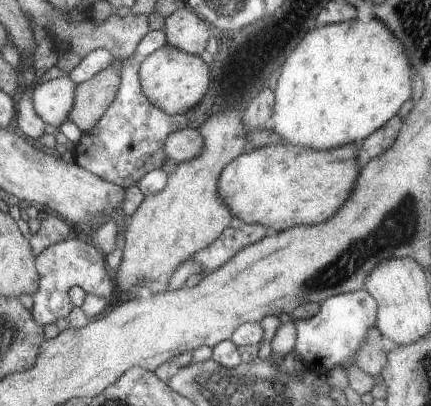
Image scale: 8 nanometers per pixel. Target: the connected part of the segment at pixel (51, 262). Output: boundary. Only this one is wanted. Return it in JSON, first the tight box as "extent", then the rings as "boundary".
{"extent":[31,237,115,325],"boundary":[[[71,237],[43,250],[36,261],[41,274],[41,287],[32,294],[34,302],[31,311],[37,322],[49,325],[61,317],[67,317],[65,295],[73,286],[82,287],[86,294],[109,300],[115,291],[115,285],[105,267],[105,260],[106,256],[95,246]]]}

